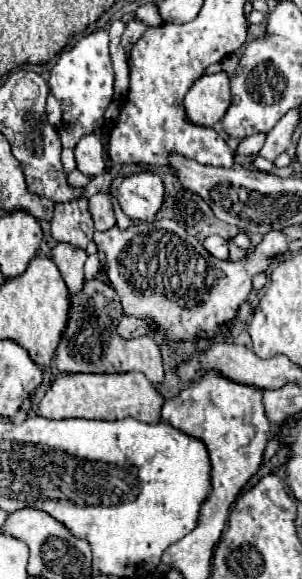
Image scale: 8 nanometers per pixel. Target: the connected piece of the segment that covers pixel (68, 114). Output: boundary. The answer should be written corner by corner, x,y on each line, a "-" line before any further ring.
98,29
96,33
90,33
82,37
72,49
62,51
56,65
50,73
50,91
62,105
62,129
60,139
64,147
74,147
78,139
86,133
94,133
104,123
104,111
112,101
112,83
114,83
114,71
112,61
108,55
108,31

